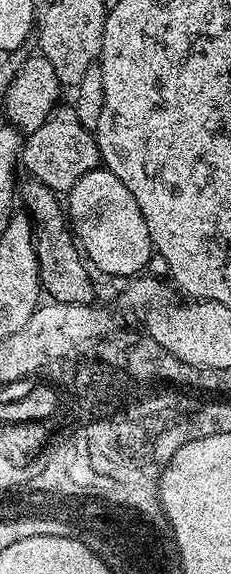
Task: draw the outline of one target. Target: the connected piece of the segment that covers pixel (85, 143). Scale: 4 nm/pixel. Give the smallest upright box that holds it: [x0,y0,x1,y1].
[19,106,101,194]

